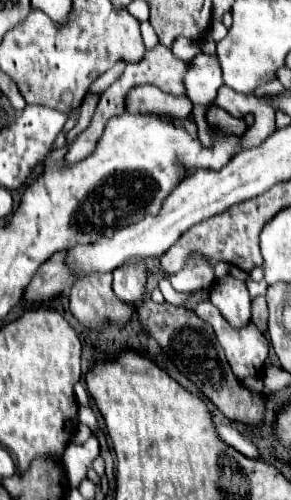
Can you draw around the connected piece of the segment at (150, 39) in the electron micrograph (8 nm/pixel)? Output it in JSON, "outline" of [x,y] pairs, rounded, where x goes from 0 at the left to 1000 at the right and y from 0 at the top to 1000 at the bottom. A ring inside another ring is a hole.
{"outline":[[[498,42],[498,46],[485,46],[485,78],[491,78],[491,86],[498,86],[498,98],[512,102],[512,98],[526,98],[540,86],[546,86],[546,78],[540,78],[540,70],[533,70],[533,62],[526,62],[526,54],[512,54],[512,46]]]}

